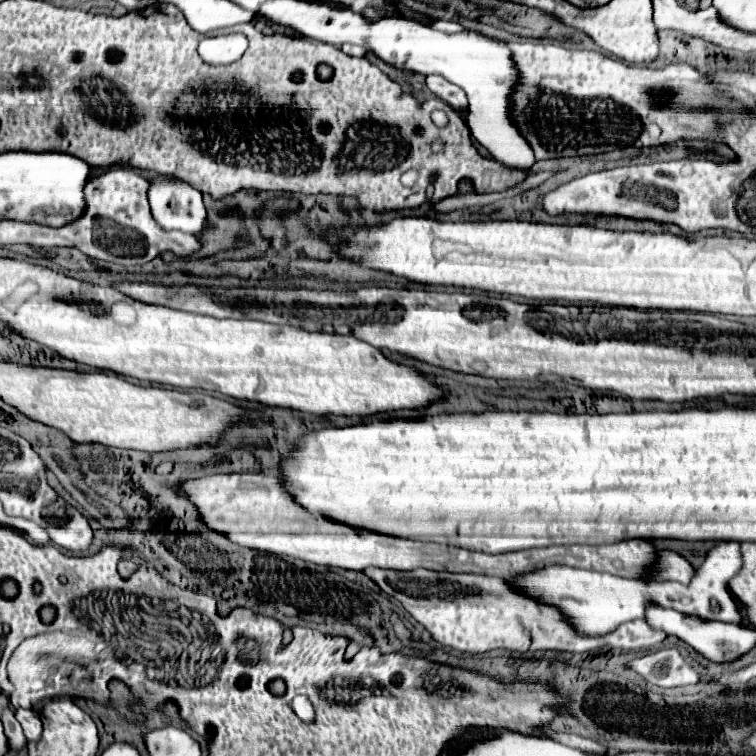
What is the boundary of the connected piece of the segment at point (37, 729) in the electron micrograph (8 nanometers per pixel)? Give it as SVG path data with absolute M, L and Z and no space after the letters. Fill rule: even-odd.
M20 708L16 712L16 720L22 724L24 736L28 742L36 742L42 736L42 722L37 712L31 709Z

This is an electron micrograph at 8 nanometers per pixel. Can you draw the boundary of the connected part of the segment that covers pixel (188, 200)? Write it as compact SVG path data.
M148 178L148 200L154 218L166 230L184 230L200 234L206 220L202 194L180 178Z

